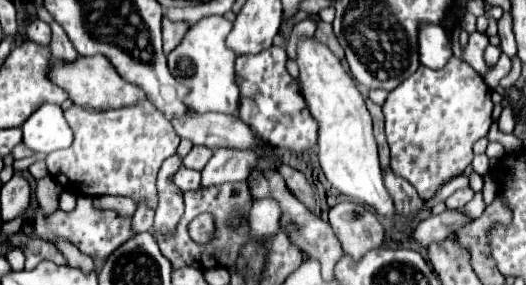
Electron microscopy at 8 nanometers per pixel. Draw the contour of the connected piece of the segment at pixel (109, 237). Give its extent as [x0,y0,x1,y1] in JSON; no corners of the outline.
[34,195,132,259]

